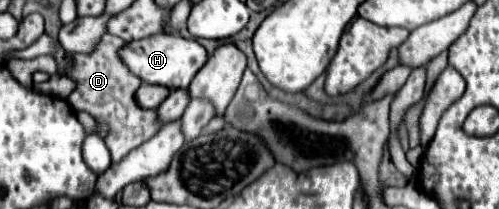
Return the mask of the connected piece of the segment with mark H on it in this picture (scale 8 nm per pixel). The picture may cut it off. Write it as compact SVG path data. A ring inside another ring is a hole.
M150 35L146 39L140 41L132 41L128 43L122 51L120 51L122 61L128 65L128 69L138 75L144 83L154 83L154 85L164 85L170 91L174 89L188 89L190 81L194 79L194 75L204 67L204 63L208 61L208 53L206 49L194 41L194 39L184 39L180 35Z

